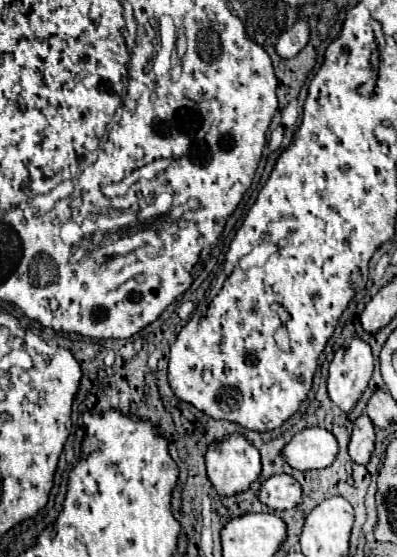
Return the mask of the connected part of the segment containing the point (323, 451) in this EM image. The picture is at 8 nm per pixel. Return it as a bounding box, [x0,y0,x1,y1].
[285,428,339,470]

